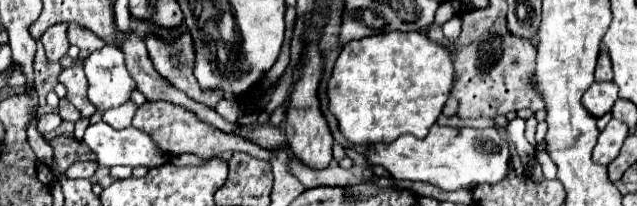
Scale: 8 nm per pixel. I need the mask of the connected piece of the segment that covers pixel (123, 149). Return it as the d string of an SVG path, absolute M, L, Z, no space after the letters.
M100 121L86 129L82 141L94 151L98 163L108 167L144 165L150 169L168 161L166 155L160 155L152 139L148 139L148 135L144 135L132 125L118 131L108 123Z

